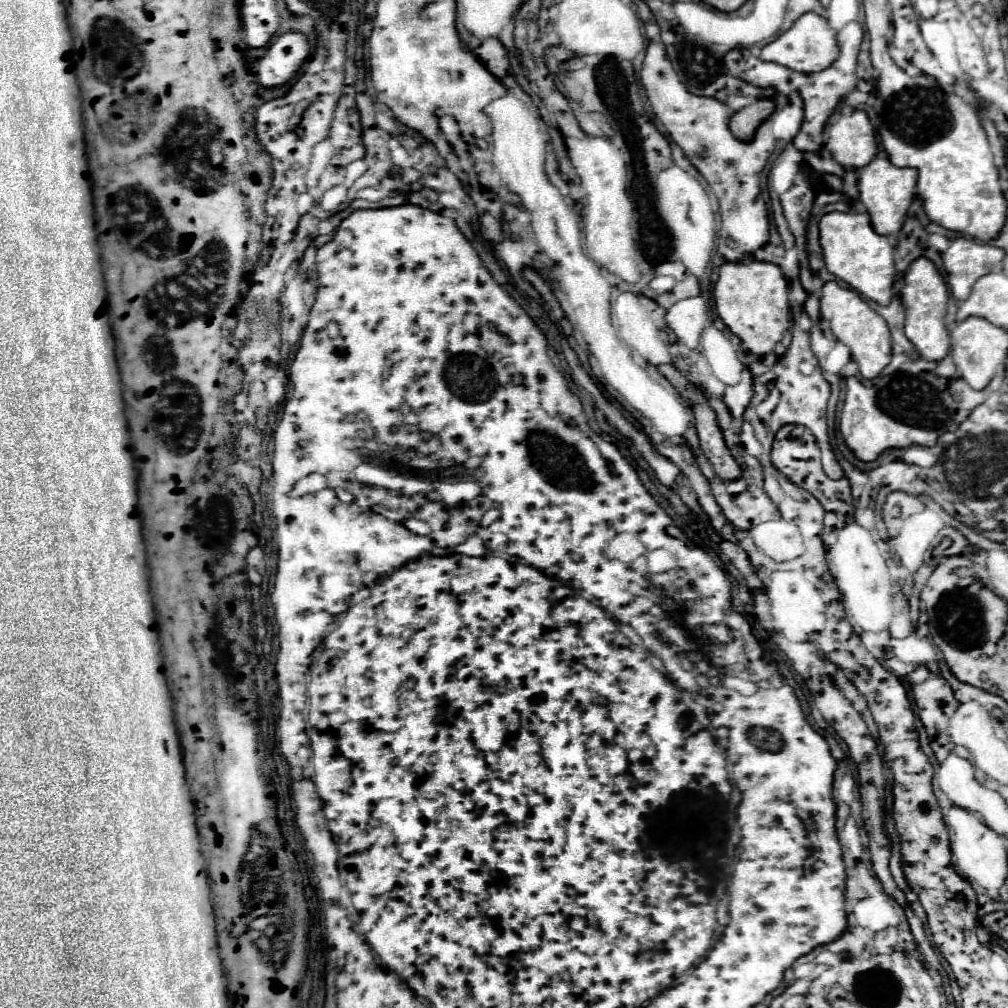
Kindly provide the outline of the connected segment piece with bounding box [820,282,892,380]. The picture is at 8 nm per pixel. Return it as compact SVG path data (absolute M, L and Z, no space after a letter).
M826 282L822 288L822 298L820 298L820 314L822 318L830 322L832 334L850 348L852 360L858 364L862 378L872 380L890 364L892 350L890 350L888 326L884 318L876 314L856 290L842 288L838 282Z

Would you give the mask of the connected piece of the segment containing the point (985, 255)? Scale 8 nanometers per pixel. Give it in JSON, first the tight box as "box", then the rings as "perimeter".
{"box":[942,238,1004,302],"perimeter":[[[956,238],[942,254],[942,260],[950,292],[958,302],[962,302],[970,296],[970,290],[980,276],[990,274],[1000,266],[1004,250],[972,238]]]}

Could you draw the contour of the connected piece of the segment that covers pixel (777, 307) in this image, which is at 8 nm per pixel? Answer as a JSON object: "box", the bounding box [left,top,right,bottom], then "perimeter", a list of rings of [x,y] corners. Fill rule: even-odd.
{"box":[714,262,790,356],"perimeter":[[[726,262],[720,266],[720,278],[714,286],[714,302],[722,322],[736,334],[746,352],[764,356],[774,352],[776,344],[790,328],[788,282],[780,266],[770,262]]]}

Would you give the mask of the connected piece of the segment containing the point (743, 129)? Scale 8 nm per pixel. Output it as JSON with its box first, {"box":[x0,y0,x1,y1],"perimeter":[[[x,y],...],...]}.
{"box":[730,98,774,140],"perimeter":[[[758,98],[754,104],[734,112],[734,116],[730,118],[730,130],[738,140],[748,140],[772,112],[774,102],[770,98]]]}

